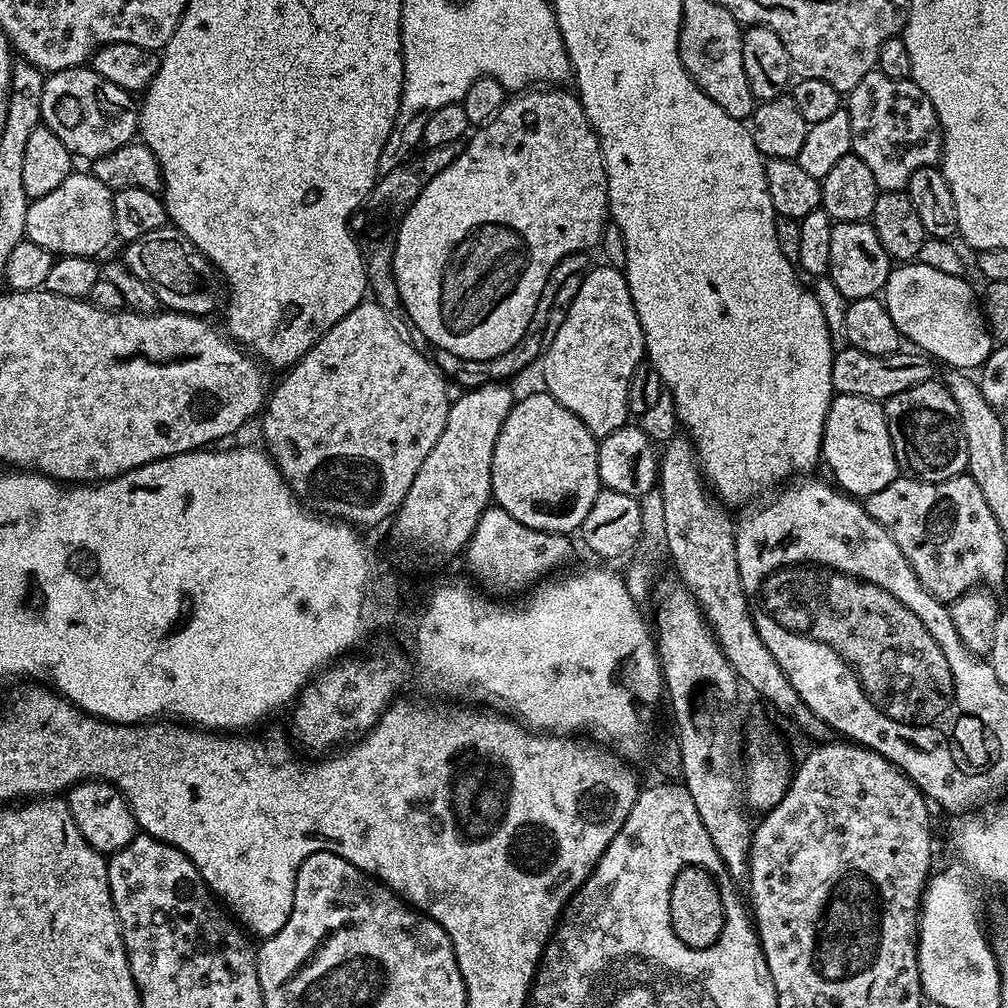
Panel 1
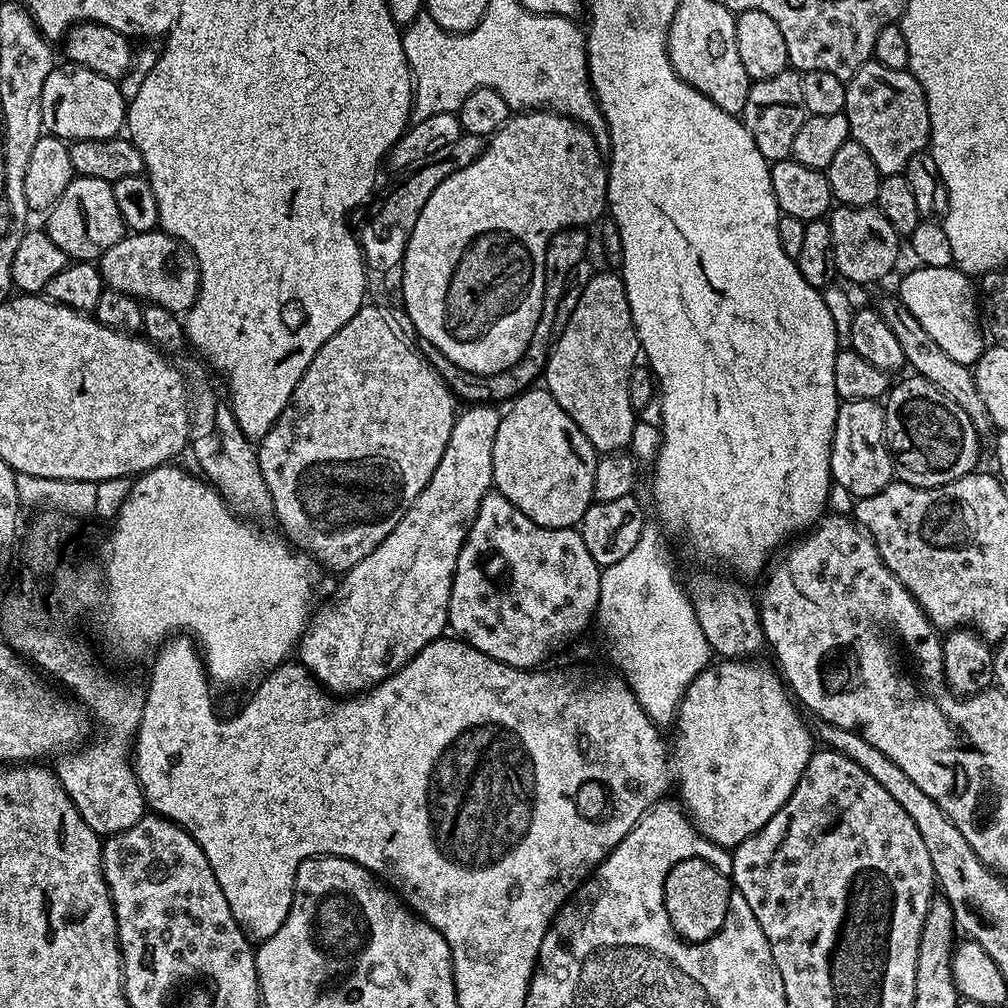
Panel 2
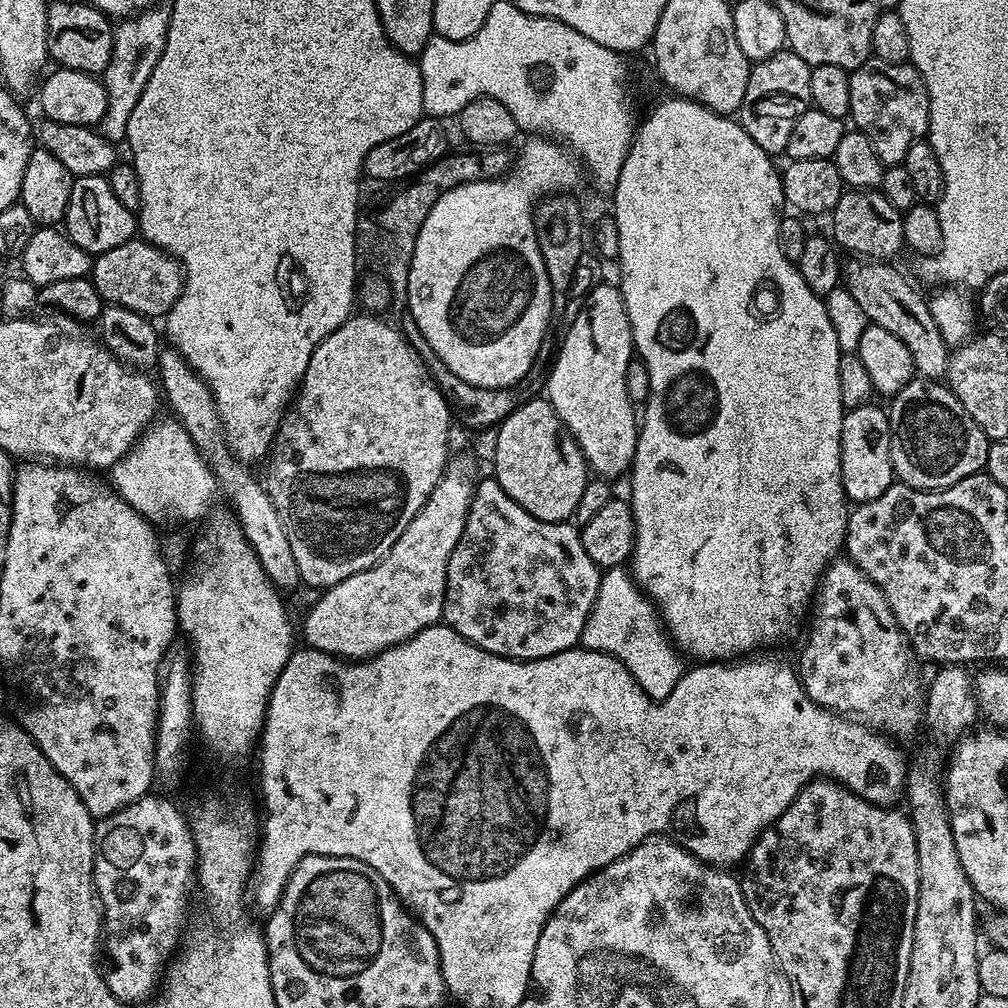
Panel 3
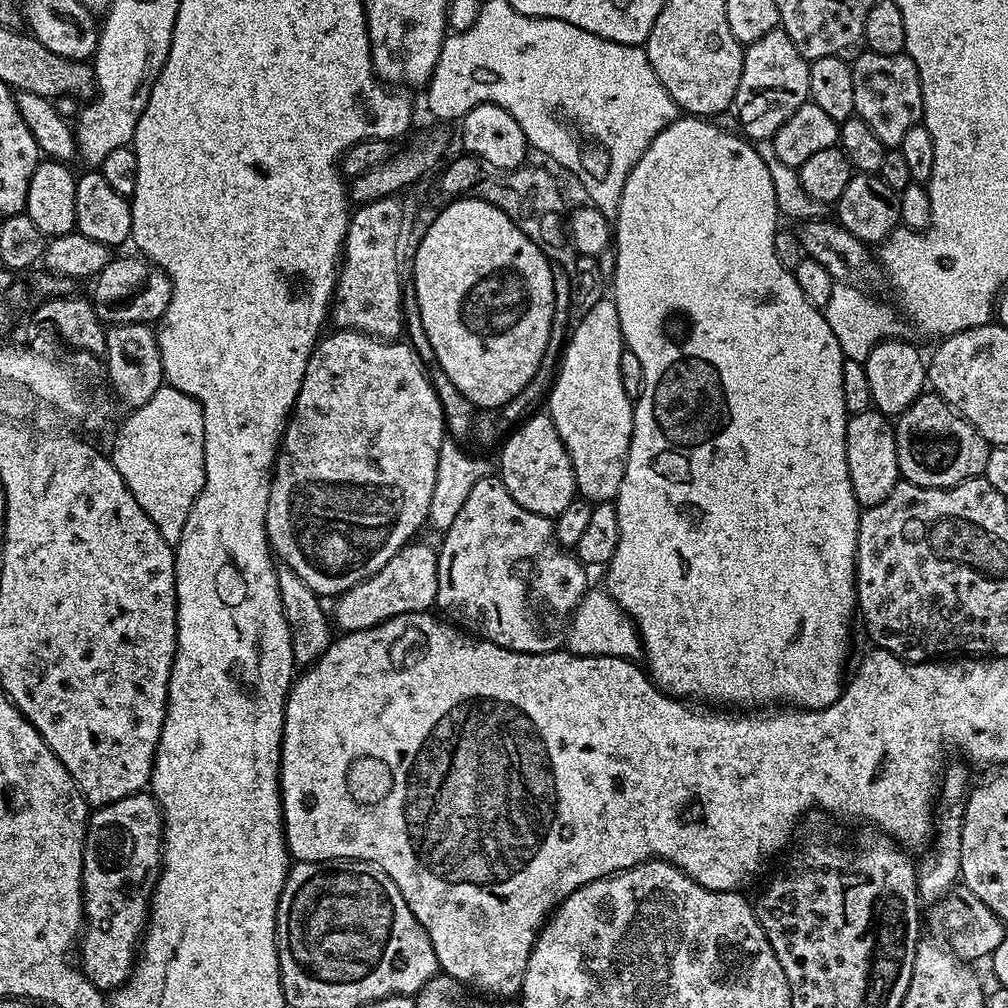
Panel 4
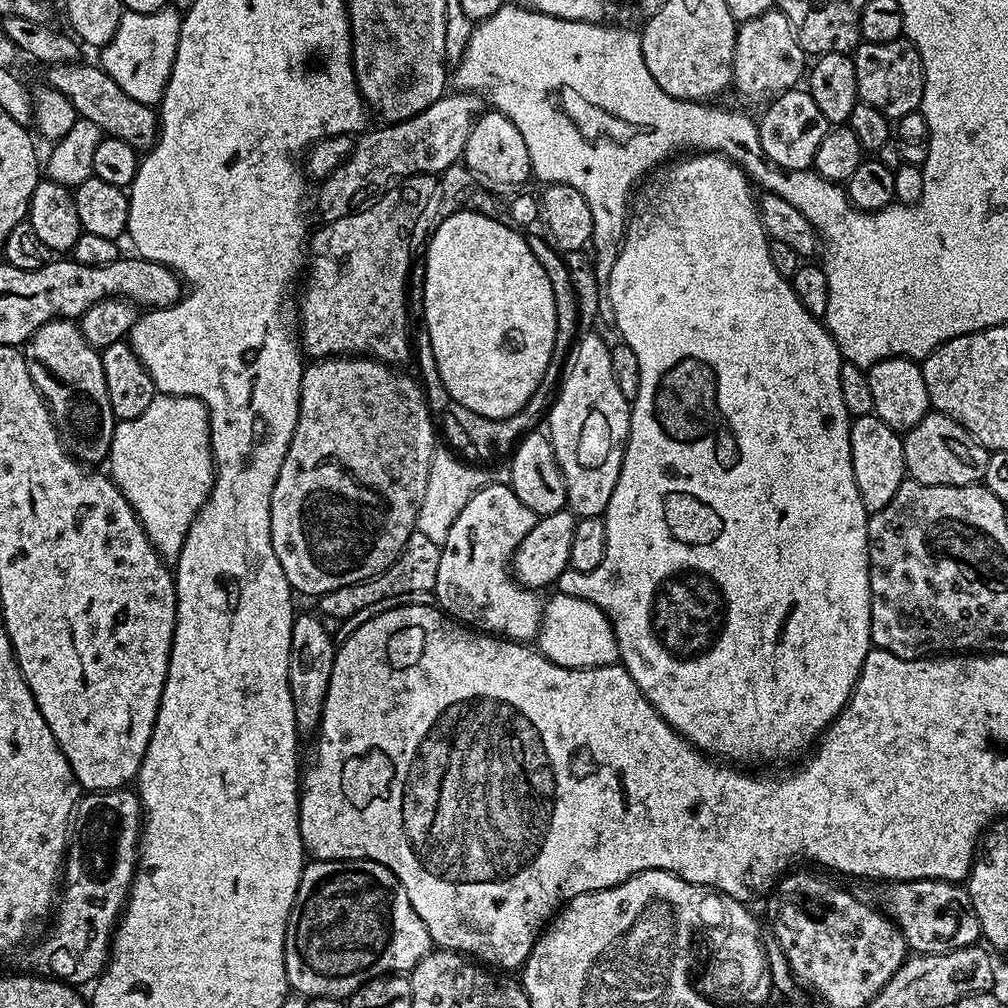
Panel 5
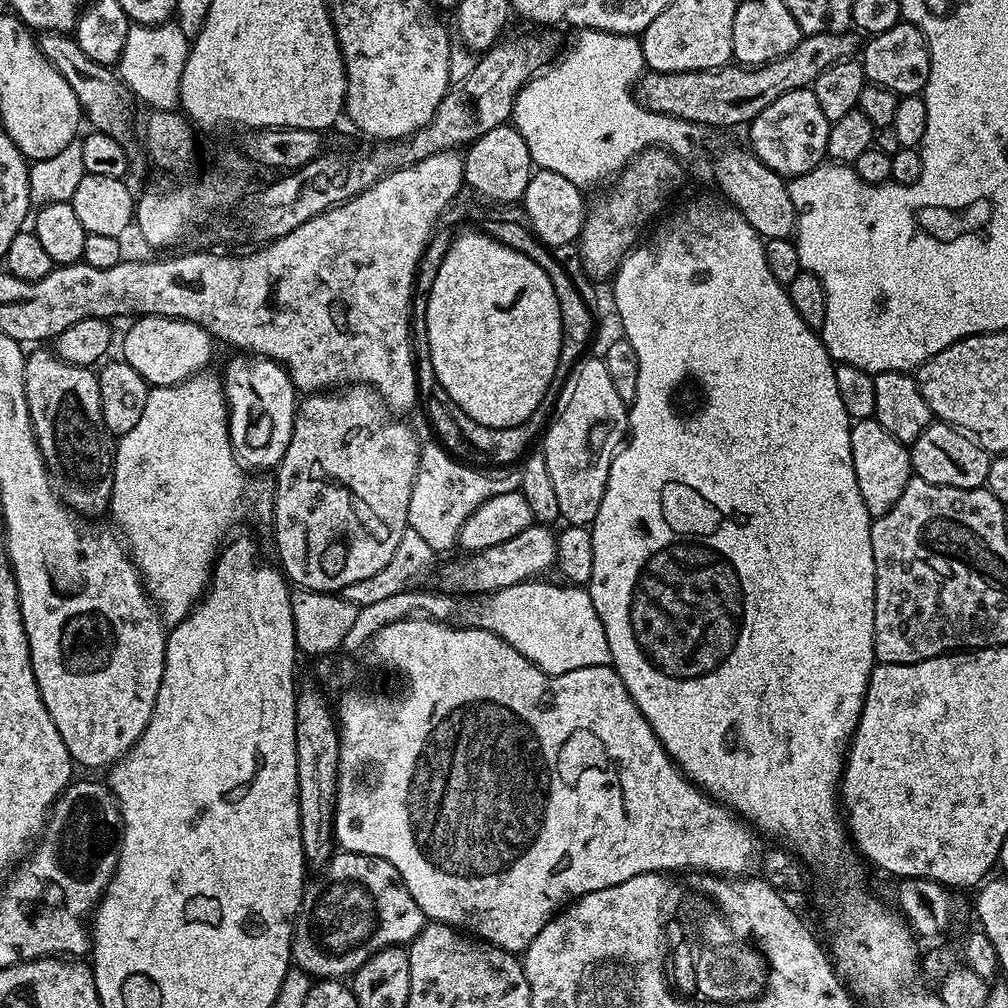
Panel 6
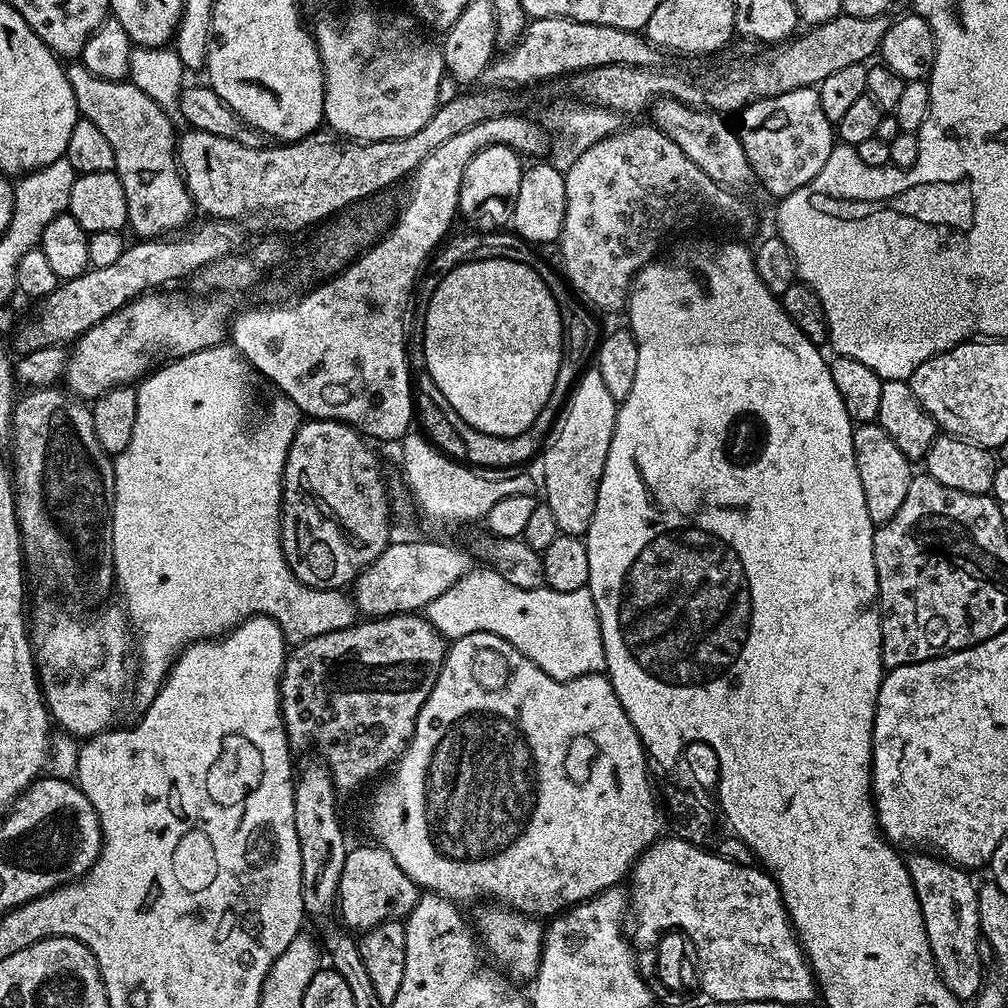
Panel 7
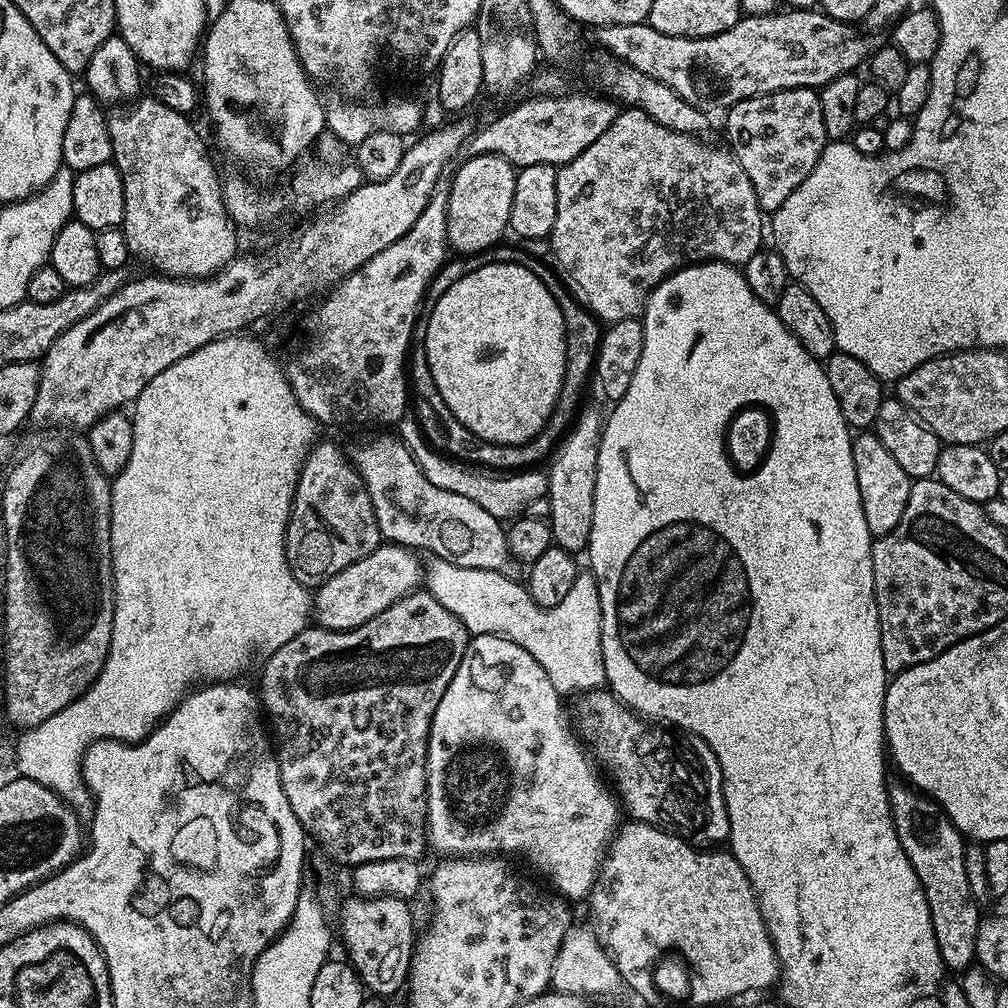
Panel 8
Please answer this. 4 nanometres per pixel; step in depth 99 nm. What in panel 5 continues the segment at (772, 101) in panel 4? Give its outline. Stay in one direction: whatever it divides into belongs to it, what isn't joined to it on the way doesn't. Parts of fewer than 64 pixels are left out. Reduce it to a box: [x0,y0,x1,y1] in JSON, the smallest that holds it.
[732,10,806,102]

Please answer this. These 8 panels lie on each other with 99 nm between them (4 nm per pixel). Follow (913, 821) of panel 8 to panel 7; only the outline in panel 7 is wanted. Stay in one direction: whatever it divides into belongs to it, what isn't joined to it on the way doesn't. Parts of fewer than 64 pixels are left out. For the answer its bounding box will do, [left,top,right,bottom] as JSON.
[906,854,986,1001]

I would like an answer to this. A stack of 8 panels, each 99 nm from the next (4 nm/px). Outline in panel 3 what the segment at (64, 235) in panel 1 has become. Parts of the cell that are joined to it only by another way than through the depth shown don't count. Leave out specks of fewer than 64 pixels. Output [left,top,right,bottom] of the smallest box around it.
[62,176,138,254]

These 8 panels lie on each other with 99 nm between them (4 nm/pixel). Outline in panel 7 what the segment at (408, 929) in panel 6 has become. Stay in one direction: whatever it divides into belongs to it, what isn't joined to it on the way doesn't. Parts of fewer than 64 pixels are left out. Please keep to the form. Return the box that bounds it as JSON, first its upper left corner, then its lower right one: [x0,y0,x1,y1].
[336,847,418,930]

